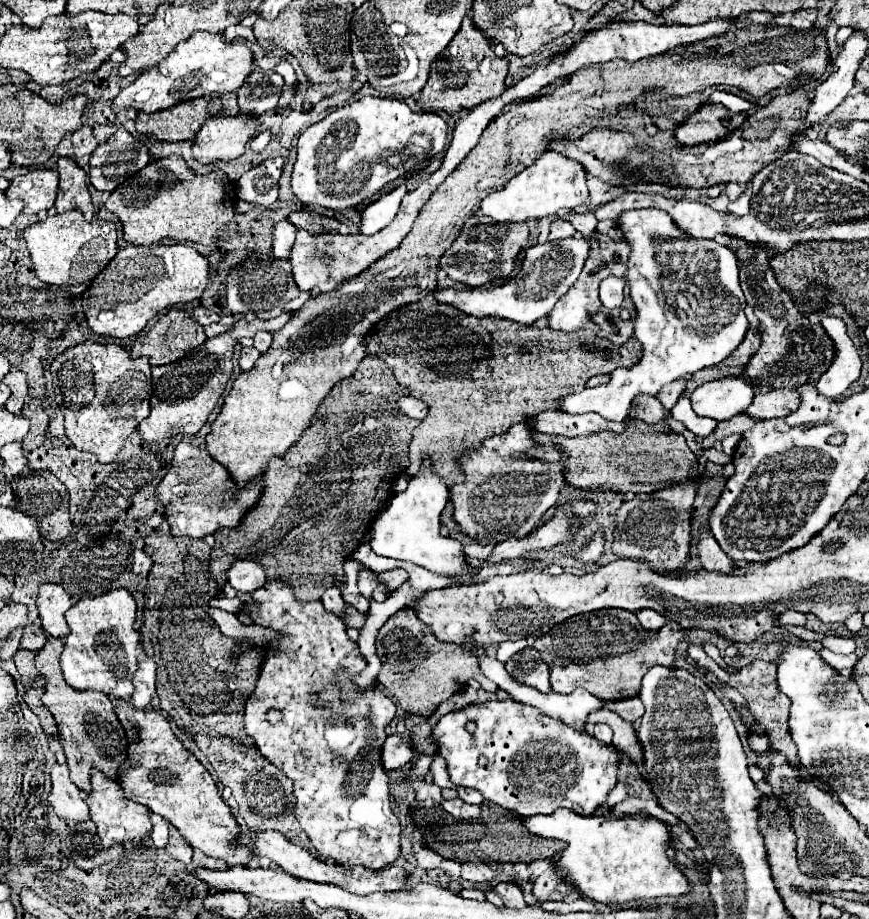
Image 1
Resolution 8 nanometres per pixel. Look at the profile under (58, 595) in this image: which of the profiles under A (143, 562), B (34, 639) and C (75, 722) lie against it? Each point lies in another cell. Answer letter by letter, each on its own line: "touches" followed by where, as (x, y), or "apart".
A: apart
B: touches (44, 630)
C: touches (56, 638)

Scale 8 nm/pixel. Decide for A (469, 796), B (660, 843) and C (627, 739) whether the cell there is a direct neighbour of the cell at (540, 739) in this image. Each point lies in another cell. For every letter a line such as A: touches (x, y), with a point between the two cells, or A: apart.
A: touches (473, 788)
B: touches (559, 808)
C: touches (615, 747)

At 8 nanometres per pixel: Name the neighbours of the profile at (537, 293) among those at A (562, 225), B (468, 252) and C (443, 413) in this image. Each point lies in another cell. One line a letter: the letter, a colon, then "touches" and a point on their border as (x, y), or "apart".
A: touches (560, 238)
B: touches (489, 287)
C: touches (485, 317)

